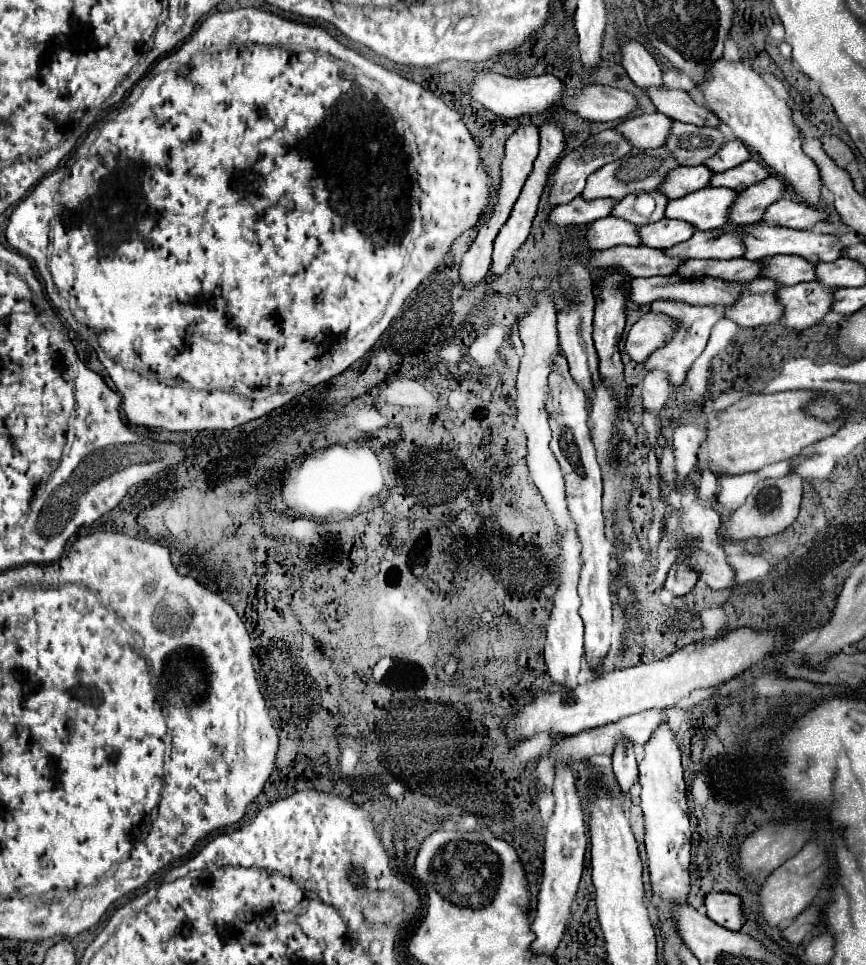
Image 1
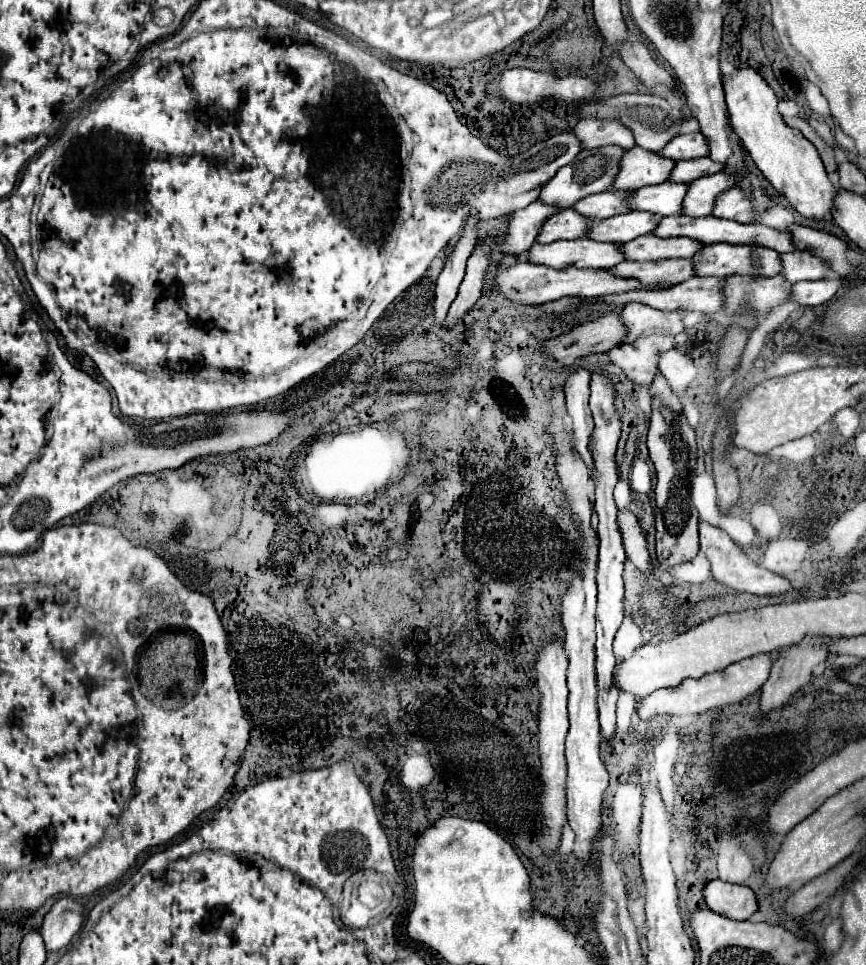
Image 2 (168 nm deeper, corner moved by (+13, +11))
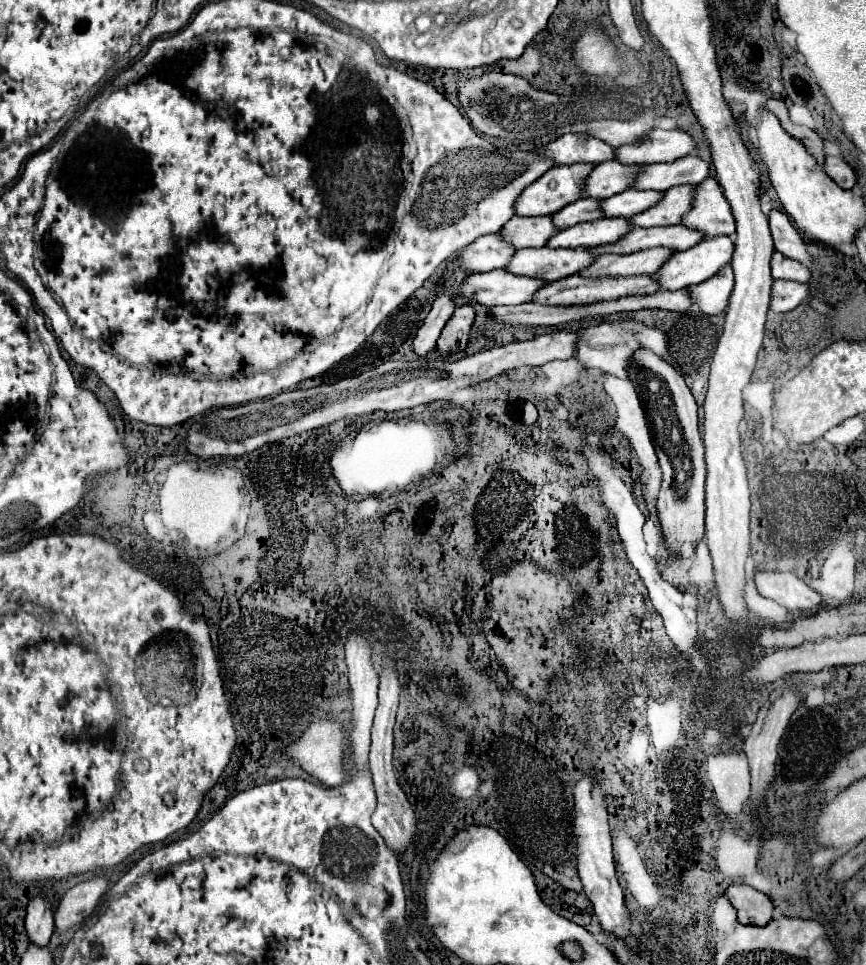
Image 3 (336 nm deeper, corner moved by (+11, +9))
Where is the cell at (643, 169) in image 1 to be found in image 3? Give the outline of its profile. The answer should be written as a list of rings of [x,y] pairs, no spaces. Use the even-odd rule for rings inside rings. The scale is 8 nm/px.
[[[577,163],[549,169],[537,181],[533,181],[533,185],[527,185],[527,189],[523,189],[515,205],[517,215],[553,215],[565,205],[581,199],[585,177],[593,171],[593,167],[595,165],[591,163]]]

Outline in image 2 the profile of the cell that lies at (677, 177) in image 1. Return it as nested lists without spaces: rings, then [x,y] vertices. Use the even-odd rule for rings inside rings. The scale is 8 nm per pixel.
[[[633,147],[621,159],[621,171],[613,183],[613,189],[641,189],[647,185],[659,185],[669,181],[675,167],[673,159],[663,159],[661,155]]]

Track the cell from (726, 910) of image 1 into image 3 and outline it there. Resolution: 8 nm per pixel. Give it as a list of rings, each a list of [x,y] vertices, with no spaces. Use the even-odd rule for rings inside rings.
[[[731,885],[725,895],[733,903],[739,915],[739,923],[743,925],[767,925],[773,919],[773,903],[771,899],[749,887],[749,885]]]

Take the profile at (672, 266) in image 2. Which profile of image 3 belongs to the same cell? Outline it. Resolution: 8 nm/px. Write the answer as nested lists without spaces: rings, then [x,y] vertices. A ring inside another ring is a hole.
[[[639,275],[639,277],[599,277],[599,279],[591,279],[591,277],[565,277],[561,281],[553,281],[549,285],[545,285],[545,289],[541,289],[541,293],[537,293],[537,297],[533,297],[533,303],[541,303],[541,305],[591,305],[597,301],[615,301],[627,295],[651,295],[659,291],[659,283],[649,277],[649,275]]]

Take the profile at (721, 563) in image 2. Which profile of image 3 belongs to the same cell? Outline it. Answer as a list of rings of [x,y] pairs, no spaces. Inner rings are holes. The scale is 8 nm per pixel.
[[[757,573],[755,575],[757,591],[787,607],[789,611],[797,611],[803,615],[813,615],[823,607],[823,599],[817,591],[813,591],[807,583],[803,583],[793,573]]]

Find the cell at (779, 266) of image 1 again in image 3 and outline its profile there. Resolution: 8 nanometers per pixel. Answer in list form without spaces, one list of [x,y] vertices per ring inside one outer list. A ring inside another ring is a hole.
[[[729,237],[707,239],[691,249],[675,251],[653,277],[661,285],[661,291],[677,291],[713,277],[721,267],[731,263],[731,255],[733,241]]]

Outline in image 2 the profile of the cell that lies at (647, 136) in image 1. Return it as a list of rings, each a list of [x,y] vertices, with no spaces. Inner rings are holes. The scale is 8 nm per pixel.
[[[581,119],[573,127],[577,139],[583,143],[583,149],[603,147],[603,145],[619,145],[623,149],[635,147],[635,137],[629,127],[623,127],[619,119]]]

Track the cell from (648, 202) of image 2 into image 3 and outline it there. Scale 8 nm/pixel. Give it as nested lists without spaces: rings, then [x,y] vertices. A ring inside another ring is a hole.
[[[625,189],[625,193],[607,197],[601,201],[601,211],[605,217],[633,217],[635,213],[641,213],[655,205],[663,193],[659,191],[637,191],[637,189]]]

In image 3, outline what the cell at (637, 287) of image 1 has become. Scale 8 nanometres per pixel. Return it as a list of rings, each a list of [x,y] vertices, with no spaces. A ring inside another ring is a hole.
[[[495,269],[489,273],[469,275],[461,283],[459,295],[469,299],[471,303],[479,303],[485,307],[519,305],[519,303],[531,301],[533,293],[543,285],[547,283],[531,277],[519,277],[519,275],[507,273],[505,269]]]

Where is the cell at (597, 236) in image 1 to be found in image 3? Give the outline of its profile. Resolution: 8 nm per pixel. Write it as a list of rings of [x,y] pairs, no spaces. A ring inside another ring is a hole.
[[[511,217],[501,227],[501,237],[509,241],[515,249],[525,247],[543,247],[545,241],[555,235],[557,229],[551,223],[551,217]]]

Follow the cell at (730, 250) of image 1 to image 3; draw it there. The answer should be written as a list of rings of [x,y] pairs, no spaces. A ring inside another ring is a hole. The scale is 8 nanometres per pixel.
[[[653,247],[653,249],[643,249],[643,251],[637,251],[637,253],[629,253],[629,255],[601,255],[597,257],[597,261],[593,265],[589,265],[589,269],[581,269],[581,273],[577,275],[583,275],[583,277],[631,277],[631,275],[653,275],[665,261],[667,257],[671,255],[673,251],[671,249],[663,249],[663,247]]]

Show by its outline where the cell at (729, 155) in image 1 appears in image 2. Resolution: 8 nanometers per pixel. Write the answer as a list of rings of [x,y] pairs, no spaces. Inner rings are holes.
[[[689,133],[689,135],[677,135],[659,151],[659,155],[669,157],[673,161],[687,161],[687,159],[699,159],[709,155],[709,143],[703,133]]]

